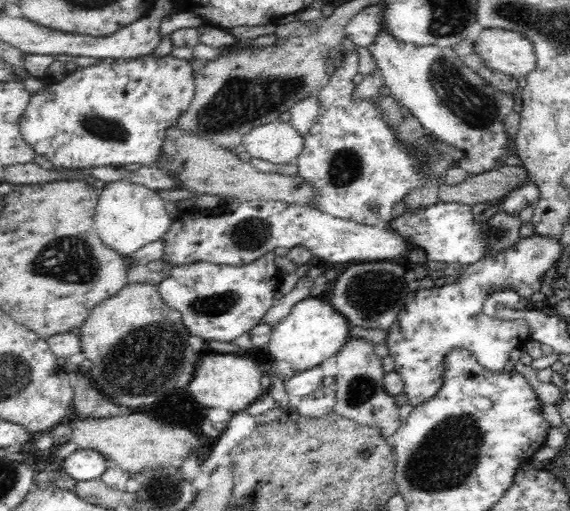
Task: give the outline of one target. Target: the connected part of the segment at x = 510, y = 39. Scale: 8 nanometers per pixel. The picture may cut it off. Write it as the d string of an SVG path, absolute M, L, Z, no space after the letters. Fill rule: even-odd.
M499 28L483 29L474 48L485 67L511 76L527 76L535 66L534 45L519 32Z

